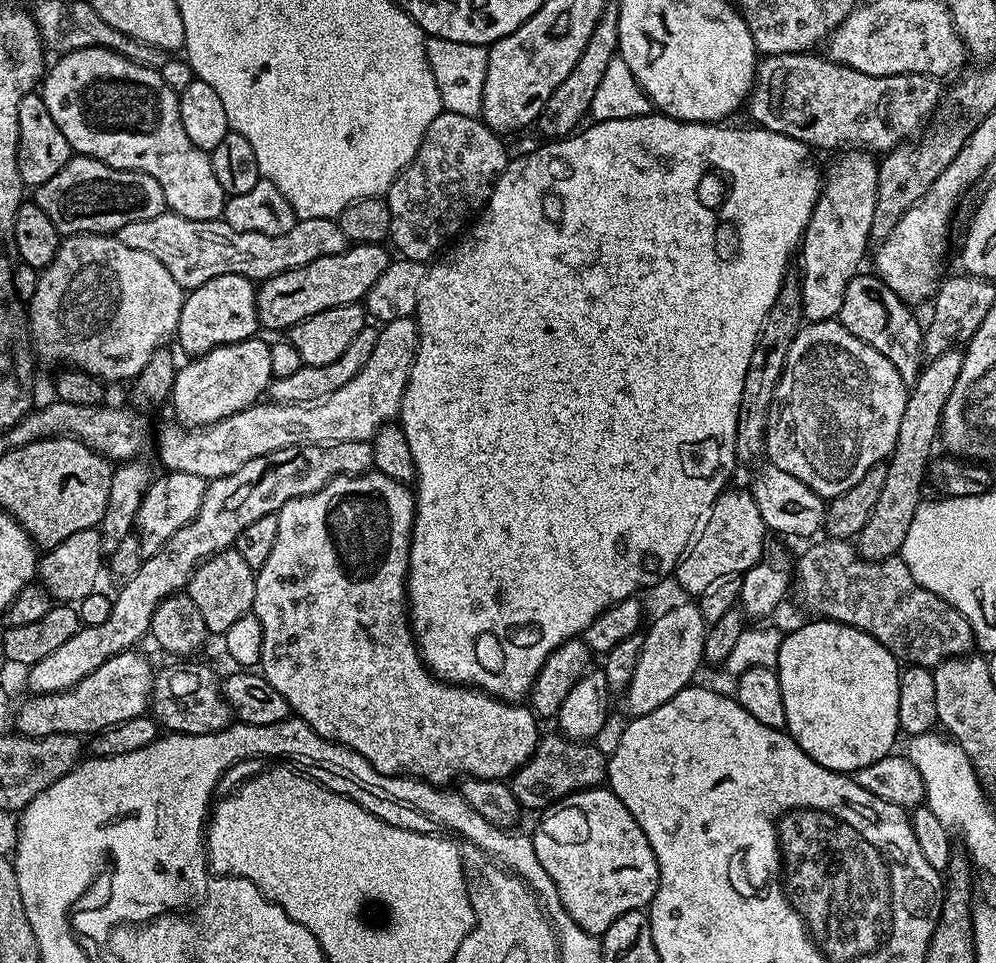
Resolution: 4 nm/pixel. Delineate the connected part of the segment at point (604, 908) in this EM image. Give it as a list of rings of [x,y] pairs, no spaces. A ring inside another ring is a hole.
[[[587,788],[570,794],[547,809],[546,816],[549,820],[544,824],[542,859],[554,886],[558,886],[558,898],[566,914],[570,914],[582,930],[600,938],[622,915],[647,909],[658,890],[658,862],[654,850],[650,850],[650,842],[646,842],[646,834],[642,834],[642,826],[634,822],[634,814],[626,810],[611,788]]]

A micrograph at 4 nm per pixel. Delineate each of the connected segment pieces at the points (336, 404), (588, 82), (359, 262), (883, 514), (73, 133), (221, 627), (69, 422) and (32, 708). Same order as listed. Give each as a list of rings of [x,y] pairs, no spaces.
[[[412,316],[390,320],[380,328],[378,342],[374,342],[374,350],[370,353],[366,366],[362,366],[362,370],[358,370],[358,374],[354,374],[354,378],[350,378],[346,386],[338,386],[338,390],[334,390],[323,400],[306,404],[257,402],[246,410],[230,414],[218,422],[206,425],[205,428],[186,428],[179,422],[171,422],[172,424],[166,425],[156,436],[156,456],[160,459],[161,469],[198,474],[202,479],[211,482],[234,474],[234,470],[242,470],[242,466],[246,466],[246,462],[254,462],[254,458],[262,458],[274,450],[282,450],[295,444],[327,446],[338,442],[371,441],[383,424],[395,421],[399,417],[402,394],[410,378],[419,341],[420,332],[416,329],[416,321]]]
[[[610,2],[602,10],[598,26],[594,26],[594,34],[590,34],[590,42],[586,42],[586,50],[582,50],[574,70],[570,70],[570,74],[566,74],[566,82],[561,82],[558,90],[550,94],[550,102],[546,102],[544,112],[536,119],[534,125],[535,131],[540,131],[545,141],[563,140],[564,137],[573,135],[581,127],[580,119],[591,113],[594,93],[606,75],[606,66],[610,66],[610,62],[618,56],[619,9],[619,3]]]
[[[352,244],[342,254],[318,258],[301,268],[274,274],[256,289],[256,309],[260,328],[283,333],[310,314],[334,310],[334,306],[359,304],[367,296],[370,286],[382,278],[382,270],[390,263],[389,249],[384,244]]]
[[[960,350],[933,356],[921,367],[916,383],[911,385],[902,423],[898,425],[898,442],[886,461],[886,486],[882,486],[882,498],[854,540],[854,547],[863,559],[885,560],[897,555],[906,542],[910,522],[914,522],[914,514],[922,502],[920,487],[925,487],[928,466],[934,456],[932,443],[937,443],[940,435],[940,415],[944,413],[950,390],[954,390],[954,382],[958,382],[958,374],[962,374],[963,361],[964,353]]]
[[[83,48],[63,53],[56,65],[47,69],[42,80],[42,95],[50,118],[58,122],[58,130],[66,134],[66,142],[73,153],[101,160],[111,168],[127,172],[145,172],[162,186],[165,205],[182,218],[191,220],[219,220],[224,214],[226,194],[214,178],[211,155],[203,152],[182,130],[180,98],[170,90],[162,74],[138,62],[130,62],[122,54],[105,48]]]
[[[235,550],[219,552],[217,556],[210,557],[196,568],[196,573],[190,578],[186,594],[198,606],[202,614],[202,622],[206,622],[209,633],[222,634],[238,622],[238,618],[249,615],[253,611],[254,590],[256,589],[256,572],[250,566],[246,566],[246,558],[238,554]]]
[[[53,399],[53,404],[45,408],[37,407],[27,412],[21,420],[3,433],[8,448],[26,446],[35,440],[45,440],[51,436],[72,436],[86,446],[104,456],[110,462],[128,462],[140,452],[144,444],[144,420],[128,408],[107,408],[107,403],[96,405],[75,404]]]
[[[129,650],[119,652],[112,656],[94,674],[82,678],[73,688],[67,688],[64,692],[51,692],[41,696],[32,694],[27,698],[14,716],[14,728],[21,736],[49,736],[50,734],[70,734],[71,736],[83,737],[84,732],[95,734],[104,731],[112,724],[121,724],[135,716],[145,715],[149,711],[152,699],[152,681],[154,679],[154,667],[144,656],[139,656],[139,651]]]

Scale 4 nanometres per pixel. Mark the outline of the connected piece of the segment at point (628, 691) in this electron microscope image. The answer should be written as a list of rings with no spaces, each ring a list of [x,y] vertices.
[[[699,603],[676,604],[668,608],[652,625],[647,625],[644,632],[642,654],[638,654],[638,666],[634,666],[634,674],[628,687],[623,689],[624,708],[629,717],[650,714],[650,710],[658,710],[658,706],[670,702],[674,694],[689,687],[704,660],[704,633],[706,625],[700,613]]]

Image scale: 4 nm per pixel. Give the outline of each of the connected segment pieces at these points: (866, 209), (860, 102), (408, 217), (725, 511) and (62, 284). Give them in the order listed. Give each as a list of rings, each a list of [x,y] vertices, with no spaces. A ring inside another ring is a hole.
[[[848,150],[844,157],[833,166],[832,169],[827,169],[826,175],[822,180],[822,187],[820,190],[820,197],[816,199],[816,205],[814,210],[810,214],[810,222],[806,226],[804,231],[803,241],[798,249],[798,260],[804,263],[804,269],[798,272],[801,296],[802,296],[802,310],[803,319],[808,322],[815,322],[818,320],[834,320],[837,319],[842,310],[842,298],[846,298],[846,286],[850,286],[850,282],[853,278],[858,275],[861,271],[860,263],[864,260],[864,254],[868,250],[868,244],[870,245],[870,239],[872,237],[872,226],[874,224],[874,202],[878,202],[878,170],[880,165],[878,163],[877,157],[873,155],[871,151],[868,150]]]
[[[783,52],[780,55],[764,56],[757,63],[755,82],[746,101],[746,112],[749,112],[755,125],[794,138],[795,141],[802,141],[810,148],[836,148],[840,144],[848,144],[844,146],[865,146],[876,152],[888,152],[909,139],[908,136],[916,130],[918,132],[941,103],[942,88],[940,92],[941,83],[937,77],[862,74],[853,67],[816,54]]]
[[[441,110],[438,118],[430,122],[414,158],[397,174],[386,193],[392,231],[390,244],[400,251],[397,253],[403,259],[431,261],[488,203],[496,179],[504,173],[510,159],[510,153],[500,140],[503,139],[487,128],[483,119],[474,116]]]
[[[729,487],[713,502],[687,552],[676,563],[674,580],[686,591],[699,594],[706,586],[714,586],[714,582],[728,576],[740,576],[765,559],[764,536],[768,535],[769,530],[762,522],[762,514],[758,514],[758,502],[754,502],[751,491]]]
[[[87,232],[81,236],[65,236],[56,256],[40,272],[34,298],[27,301],[37,361],[71,366],[103,382],[131,381],[163,345],[160,343],[175,337],[185,295],[185,289],[174,282],[170,270],[158,258],[124,245],[115,234]]]

